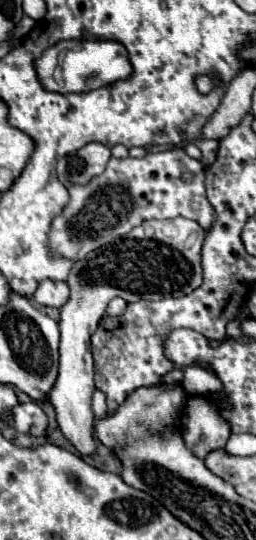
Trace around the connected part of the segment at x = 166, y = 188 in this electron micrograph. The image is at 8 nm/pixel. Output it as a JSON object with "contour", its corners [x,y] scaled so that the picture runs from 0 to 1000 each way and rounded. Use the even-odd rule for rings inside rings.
{"contour":[[[711,274],[555,293],[430,293],[391,326],[336,344],[281,344],[266,356],[273,378],[203,411],[195,452],[211,467],[281,481],[320,481],[344,467],[500,433],[563,407],[719,400],[766,407],[797,426],[836,411],[836,385],[797,352],[797,311],[781,296],[727,289]],[[711,319],[742,319],[750,333],[719,337]]]}

